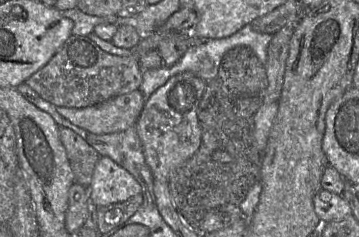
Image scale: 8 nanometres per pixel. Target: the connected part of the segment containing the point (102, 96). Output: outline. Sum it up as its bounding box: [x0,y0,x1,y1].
[25,28,176,108]

